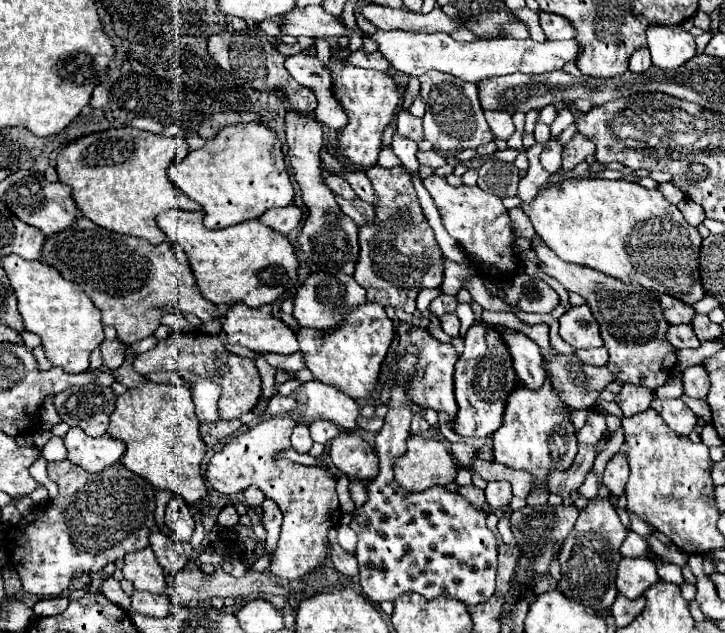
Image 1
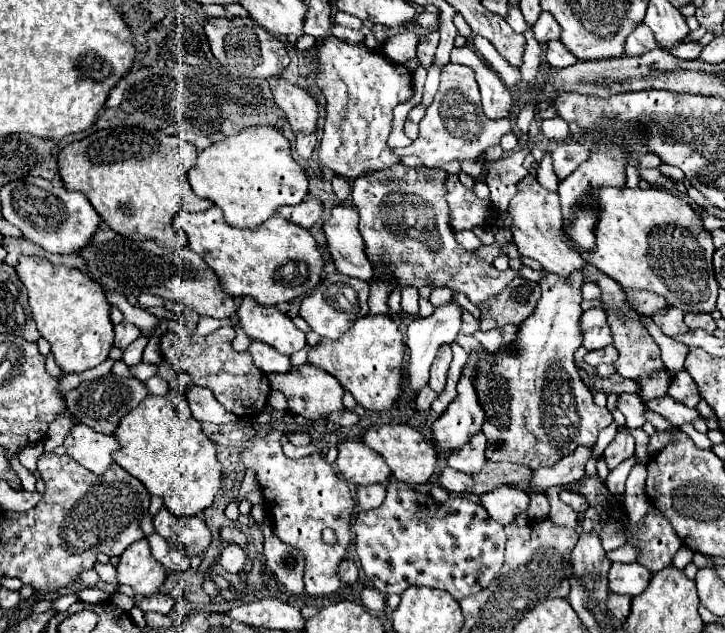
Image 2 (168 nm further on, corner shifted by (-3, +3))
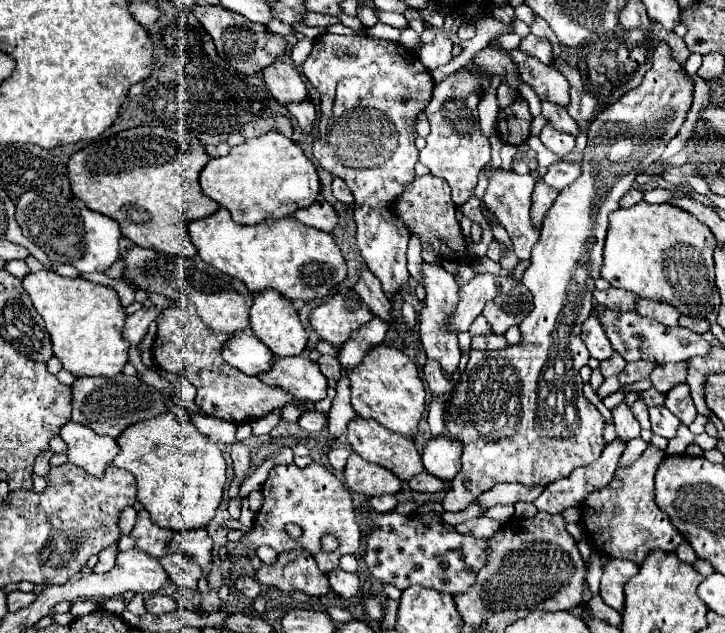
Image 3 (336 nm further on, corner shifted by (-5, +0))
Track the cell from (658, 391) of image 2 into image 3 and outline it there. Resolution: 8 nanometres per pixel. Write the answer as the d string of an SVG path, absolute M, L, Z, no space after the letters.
M677 362L677 364L659 364L659 366L655 366L655 370L653 370L653 374L651 374L653 388L659 390L661 394L669 392L669 388L673 388L673 386L685 382L687 368L689 368L687 362Z

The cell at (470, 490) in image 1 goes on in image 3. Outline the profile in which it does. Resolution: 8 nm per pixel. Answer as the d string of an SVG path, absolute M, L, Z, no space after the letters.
M421 472L421 474L413 476L407 484L415 492L439 492L439 490L447 490L449 488L449 484L445 484L443 480L437 480L435 476L429 476L427 472Z

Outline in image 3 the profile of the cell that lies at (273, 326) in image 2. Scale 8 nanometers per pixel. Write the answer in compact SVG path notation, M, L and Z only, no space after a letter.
M267 288L255 296L255 302L251 306L251 330L275 356L281 356L281 358L303 354L307 344L307 332L299 320L297 310L285 296L281 296L273 288Z

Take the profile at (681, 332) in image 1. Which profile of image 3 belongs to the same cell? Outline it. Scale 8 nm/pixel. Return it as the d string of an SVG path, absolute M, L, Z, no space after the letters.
M635 300L635 306L637 306L637 312L641 316L649 316L665 326L677 326L677 320L679 320L679 312L677 308L669 306L669 304L661 304L661 302L649 302L649 300Z

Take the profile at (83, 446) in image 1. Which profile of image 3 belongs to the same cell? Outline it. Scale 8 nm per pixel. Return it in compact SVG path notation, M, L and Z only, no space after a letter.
M73 420L59 428L59 436L69 446L71 464L97 478L103 476L105 468L119 452L119 446L113 438L97 436L91 428L85 428L83 424L77 424Z

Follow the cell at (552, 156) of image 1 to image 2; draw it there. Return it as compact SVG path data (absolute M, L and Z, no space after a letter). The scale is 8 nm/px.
M545 151L545 157L541 161L541 165L537 167L537 181L549 189L549 191L557 191L557 177L555 177L555 169L553 169L553 157L551 157L551 151Z

